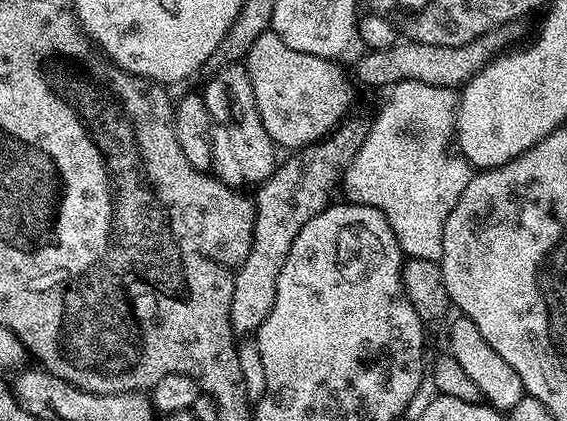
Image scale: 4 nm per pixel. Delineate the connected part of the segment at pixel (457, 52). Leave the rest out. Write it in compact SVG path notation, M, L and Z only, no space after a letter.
M519 21L507 22L505 26L486 32L470 40L470 44L461 46L439 46L404 40L391 46L389 50L368 50L356 62L355 81L360 81L364 86L384 86L383 88L391 88L396 82L406 80L418 80L435 86L463 87L483 66L515 43L512 41L519 36L520 25Z

